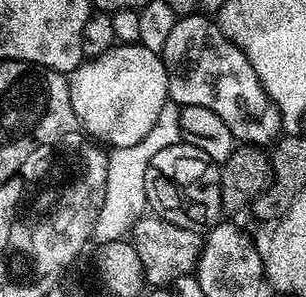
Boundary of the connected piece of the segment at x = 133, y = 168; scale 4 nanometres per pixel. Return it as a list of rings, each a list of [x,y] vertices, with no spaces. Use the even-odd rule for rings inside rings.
[[[167,101],[163,104],[159,118],[152,125],[151,132],[137,144],[127,147],[112,147],[108,151],[109,163],[107,164],[106,198],[99,209],[99,216],[95,219],[92,237],[98,243],[119,241],[132,231],[137,221],[146,217],[149,205],[145,182],[149,176],[152,160],[160,151],[171,148],[182,141],[181,125],[179,124],[180,109],[175,102]]]

